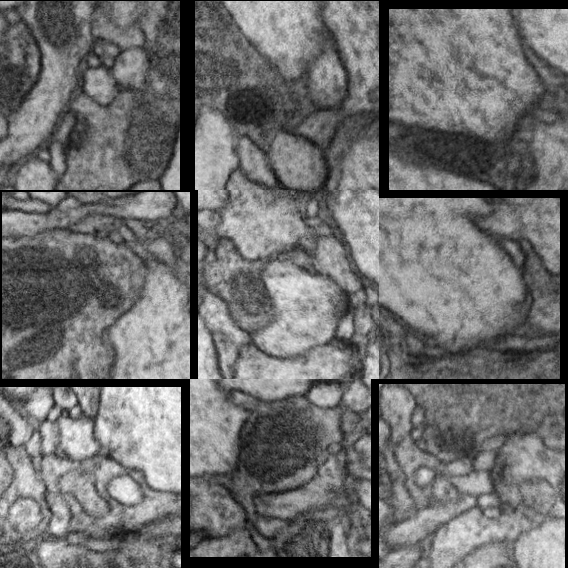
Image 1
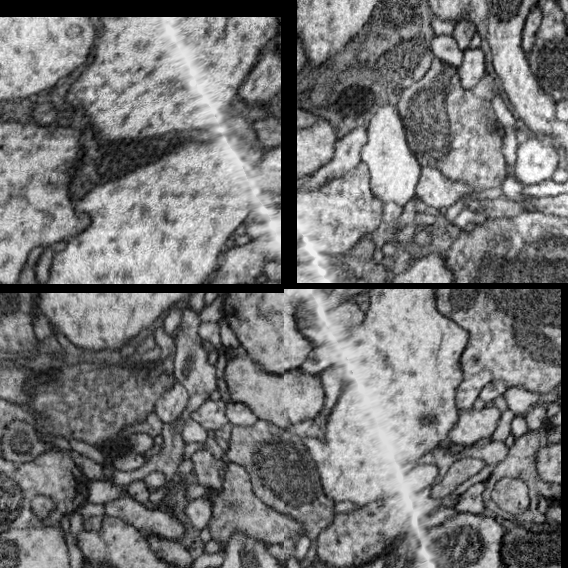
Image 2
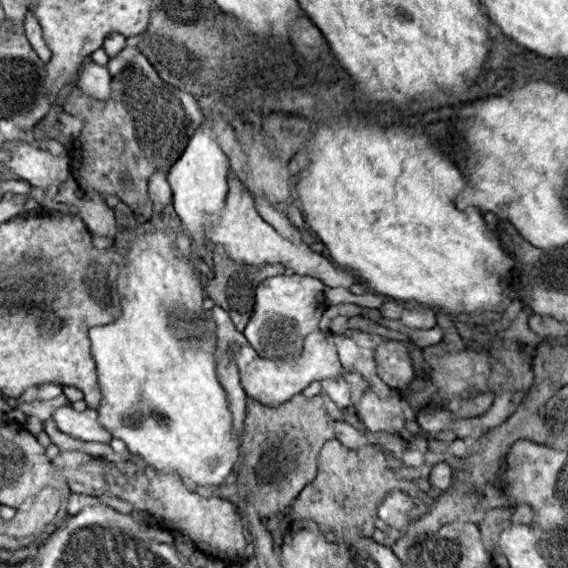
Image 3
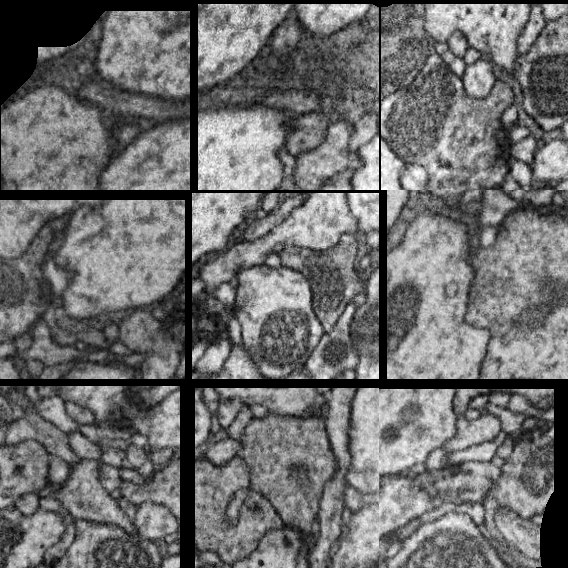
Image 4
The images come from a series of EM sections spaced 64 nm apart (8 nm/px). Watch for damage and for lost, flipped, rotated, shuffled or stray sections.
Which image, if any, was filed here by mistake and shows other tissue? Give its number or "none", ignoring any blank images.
none

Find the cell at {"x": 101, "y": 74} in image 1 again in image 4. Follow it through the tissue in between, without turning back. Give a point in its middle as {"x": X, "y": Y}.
{"x": 478, "y": 80}

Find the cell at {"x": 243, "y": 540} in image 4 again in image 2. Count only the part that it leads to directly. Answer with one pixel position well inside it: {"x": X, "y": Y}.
{"x": 238, "y": 508}

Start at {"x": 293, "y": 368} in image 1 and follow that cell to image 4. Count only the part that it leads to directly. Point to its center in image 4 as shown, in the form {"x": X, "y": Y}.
{"x": 299, "y": 400}

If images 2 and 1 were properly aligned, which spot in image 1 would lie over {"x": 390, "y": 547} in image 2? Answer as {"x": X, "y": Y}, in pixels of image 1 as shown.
{"x": 161, "y": 543}

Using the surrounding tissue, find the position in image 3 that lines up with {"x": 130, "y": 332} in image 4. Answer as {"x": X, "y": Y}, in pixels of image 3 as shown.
{"x": 423, "y": 319}

